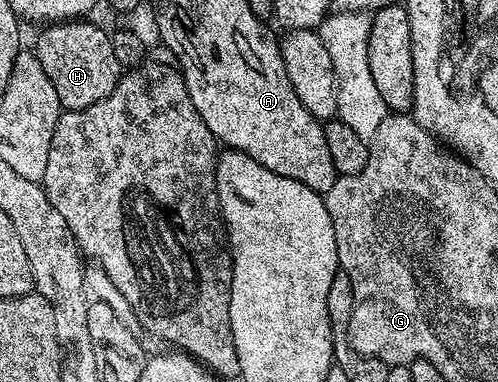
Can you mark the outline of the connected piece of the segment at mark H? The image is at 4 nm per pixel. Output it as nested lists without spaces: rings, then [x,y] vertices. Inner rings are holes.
[[[60,20],[45,25],[48,27],[36,38],[36,59],[42,64],[42,72],[50,76],[50,84],[54,84],[54,92],[58,92],[64,110],[90,108],[90,104],[106,100],[106,96],[114,92],[122,73],[109,31],[84,21],[88,20]]]

